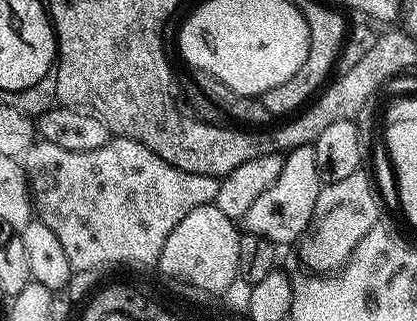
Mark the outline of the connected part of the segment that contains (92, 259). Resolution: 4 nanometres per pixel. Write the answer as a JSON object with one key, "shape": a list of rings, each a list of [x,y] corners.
{"shape":[[[119,136],[109,137],[108,142],[102,144],[100,148],[94,148],[86,152],[74,152],[66,148],[58,148],[58,144],[50,144],[40,140],[28,149],[28,153],[22,159],[22,165],[24,173],[28,175],[28,189],[35,217],[39,221],[44,222],[46,228],[50,228],[50,232],[54,232],[54,236],[58,236],[58,241],[62,243],[62,248],[65,249],[66,256],[70,259],[72,269],[76,272],[80,272],[80,270],[96,270],[99,266],[110,265],[111,262],[155,263],[162,252],[162,244],[166,244],[166,236],[170,236],[170,232],[174,232],[174,228],[178,228],[178,223],[189,212],[194,212],[194,208],[213,205],[216,200],[216,193],[220,187],[217,179],[210,176],[198,176],[194,172],[182,172],[182,168],[174,168],[174,164],[166,164],[166,160],[162,160],[162,156],[150,152],[150,148],[146,148],[146,144],[142,144],[138,140],[130,140],[129,138],[121,138]]]}

